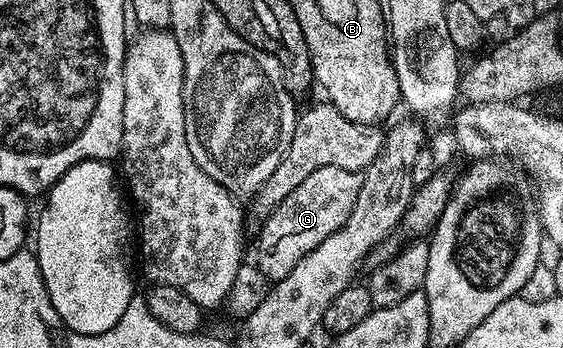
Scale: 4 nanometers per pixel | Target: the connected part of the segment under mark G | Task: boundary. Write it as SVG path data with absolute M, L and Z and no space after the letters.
M328 165L324 169L316 169L261 224L262 232L258 235L258 259L256 266L267 279L277 281L288 277L292 269L305 255L312 253L320 241L332 237L348 221L352 209L356 205L357 194L363 176L356 171L336 169L336 165Z

